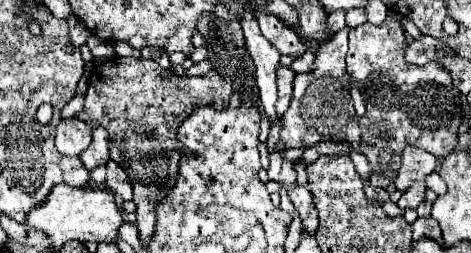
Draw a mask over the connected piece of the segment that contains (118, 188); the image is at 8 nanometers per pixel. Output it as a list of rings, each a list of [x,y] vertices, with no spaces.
[[[115,161],[107,163],[107,181],[105,181],[105,187],[111,193],[119,195],[123,201],[131,201],[131,195],[133,195],[131,183],[129,183],[127,175],[123,173],[123,169]]]

